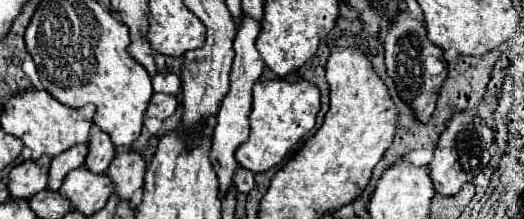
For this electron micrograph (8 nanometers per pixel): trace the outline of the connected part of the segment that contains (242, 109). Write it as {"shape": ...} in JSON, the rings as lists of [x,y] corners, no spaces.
{"shape":[[[243,16],[237,36],[233,40],[235,58],[233,58],[231,76],[229,76],[229,92],[223,96],[219,112],[217,112],[217,124],[215,124],[215,132],[213,132],[213,150],[211,150],[211,160],[213,160],[213,166],[219,176],[219,194],[221,196],[225,196],[233,188],[233,176],[241,168],[235,158],[235,152],[249,138],[249,118],[247,116],[251,112],[251,92],[253,92],[251,88],[259,80],[259,76],[265,68],[265,62],[255,48],[259,28],[261,28],[261,24],[257,24],[255,20],[249,20],[249,16]]]}

